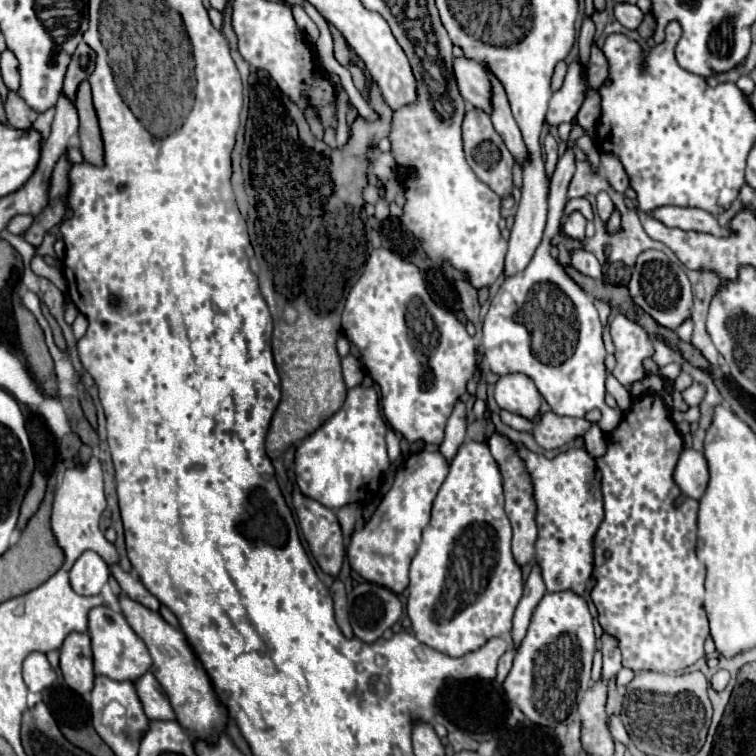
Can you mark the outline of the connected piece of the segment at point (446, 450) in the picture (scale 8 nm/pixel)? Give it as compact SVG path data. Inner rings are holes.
M458 401L448 419L444 441L440 443L440 453L448 463L452 463L452 459L456 457L460 445L464 443L464 435L466 435L466 405Z

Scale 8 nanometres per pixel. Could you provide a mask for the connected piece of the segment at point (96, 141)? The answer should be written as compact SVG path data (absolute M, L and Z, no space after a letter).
M82 81L78 91L76 91L76 109L80 115L80 151L84 159L92 165L102 165L102 139L100 139L100 127L98 119L92 107L92 95L90 95L90 85L88 81Z

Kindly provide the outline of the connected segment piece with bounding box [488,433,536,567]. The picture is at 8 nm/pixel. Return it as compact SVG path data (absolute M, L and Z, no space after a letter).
M492 433L492 437L488 439L488 447L492 451L492 457L496 459L500 471L502 471L502 477L504 477L504 497L506 497L506 515L512 523L512 529L514 529L514 537L512 537L512 555L514 555L514 561L524 567L532 561L532 555L534 555L534 541L536 541L536 503L532 499L532 483L530 483L530 477L528 473L524 471L524 465L522 461L516 457L514 453L514 447L510 445L508 437L500 435L500 433Z

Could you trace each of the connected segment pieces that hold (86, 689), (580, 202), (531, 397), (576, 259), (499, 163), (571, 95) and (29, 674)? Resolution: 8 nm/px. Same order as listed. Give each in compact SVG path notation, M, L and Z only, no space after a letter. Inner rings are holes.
M70 633L60 647L60 669L68 687L76 693L90 693L94 685L92 651L88 633Z
M585 198L570 199L564 209L564 215L561 219L561 226L567 221L570 214L574 211L579 211L588 221L593 221L593 209L589 201Z
M508 373L494 385L494 399L500 409L534 419L540 411L540 393L534 381L524 373Z
M586 249L570 251L570 259L572 259L572 267L576 267L580 273L584 273L592 279L602 279L604 277L602 263L592 253L588 253Z
M470 109L470 111L466 113L466 117L464 117L462 139L464 139L466 161L468 161L468 165L474 169L474 173L476 173L494 193L498 193L500 197L510 195L514 157L512 157L512 153L506 149L502 137L494 131L488 113L484 113L482 109Z
M578 61L568 65L568 73L560 91L556 91L550 99L550 109L546 115L546 123L560 125L564 121L572 121L582 107L588 93L588 77L582 73L582 65Z
M30 653L24 659L24 683L32 693L40 693L42 689L50 687L54 679L56 673L44 653Z

